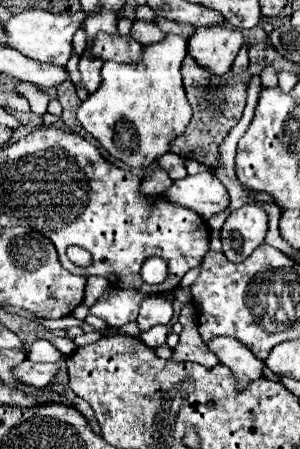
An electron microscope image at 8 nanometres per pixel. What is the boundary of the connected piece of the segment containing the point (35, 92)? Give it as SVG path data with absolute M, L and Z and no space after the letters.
M21 82L21 84L17 86L17 92L29 100L31 112L37 112L37 114L39 114L39 112L43 112L43 114L47 112L49 96L47 96L41 88L37 88L37 86L29 84L29 82Z

